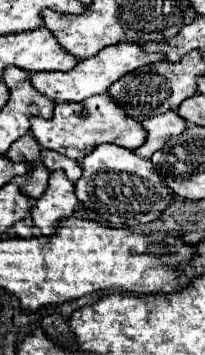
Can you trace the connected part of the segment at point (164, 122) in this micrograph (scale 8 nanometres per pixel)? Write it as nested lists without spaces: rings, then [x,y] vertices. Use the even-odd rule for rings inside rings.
[[[171,110],[167,114],[159,114],[159,116],[145,120],[143,128],[147,132],[147,140],[143,146],[135,150],[135,154],[141,158],[151,158],[151,154],[161,150],[167,140],[179,136],[185,130],[185,122],[183,118],[179,118],[175,110]]]

